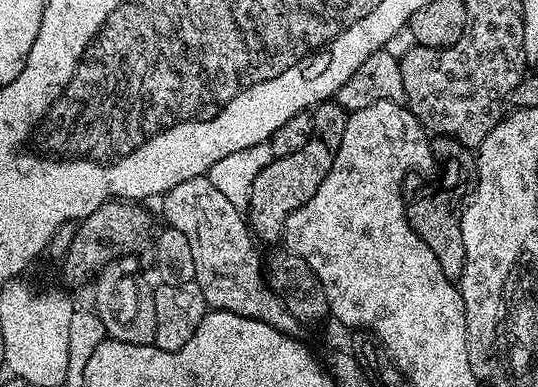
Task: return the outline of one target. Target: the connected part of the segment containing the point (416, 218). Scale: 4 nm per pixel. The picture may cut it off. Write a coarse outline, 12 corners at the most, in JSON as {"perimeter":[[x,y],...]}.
{"perimeter":[[431,139],[435,176],[406,196],[407,220],[458,281],[465,200],[477,155],[455,139]]}

